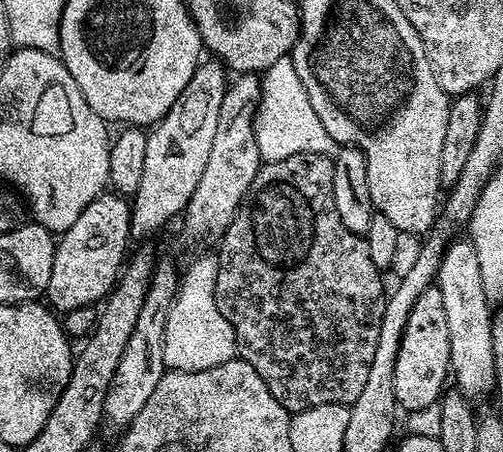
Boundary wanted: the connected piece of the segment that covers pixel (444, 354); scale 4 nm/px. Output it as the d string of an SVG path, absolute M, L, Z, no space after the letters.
M430 287L415 299L403 339L399 343L399 355L395 359L395 399L402 410L417 413L429 409L441 400L446 388L445 380L450 380L451 335L447 335L447 314L443 308L443 295L436 287Z

